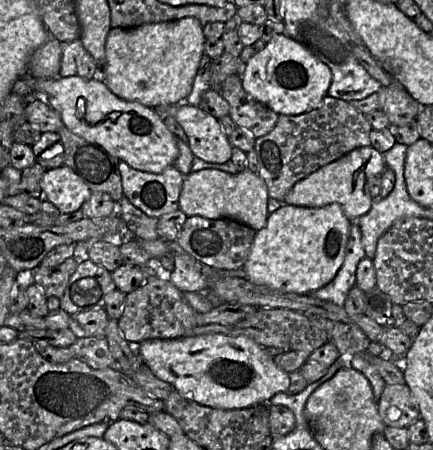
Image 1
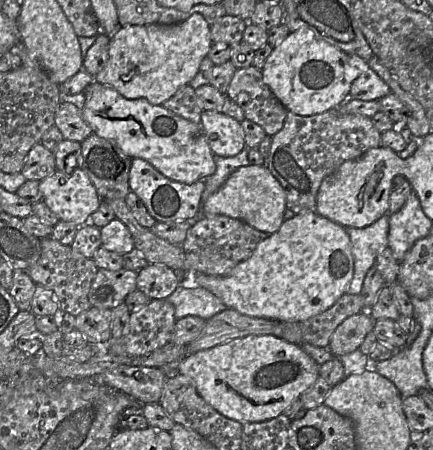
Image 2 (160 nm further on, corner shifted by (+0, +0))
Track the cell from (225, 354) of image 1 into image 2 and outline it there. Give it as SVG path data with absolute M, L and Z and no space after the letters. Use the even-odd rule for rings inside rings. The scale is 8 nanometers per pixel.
M248 335L232 339L206 350L185 355L174 365L173 373L190 377L200 397L223 416L248 423L270 420L285 410L311 387L319 375L317 364L298 344L273 335Z

